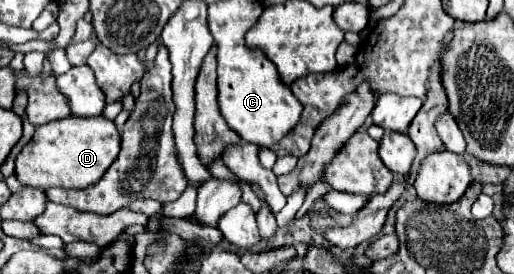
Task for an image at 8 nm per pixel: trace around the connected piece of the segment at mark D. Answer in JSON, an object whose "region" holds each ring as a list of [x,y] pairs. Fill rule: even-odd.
{"region":[[[66,116],[38,126],[34,138],[16,156],[16,176],[24,186],[48,188],[88,188],[96,184],[112,166],[120,152],[120,134],[114,122],[102,116]]]}

